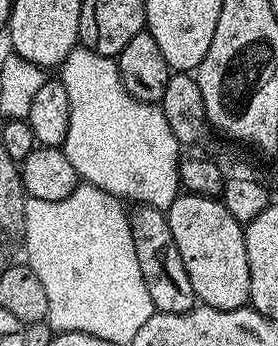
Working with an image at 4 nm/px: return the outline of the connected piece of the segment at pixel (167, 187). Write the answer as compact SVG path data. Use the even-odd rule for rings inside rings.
M82 46L74 48L67 61L62 64L61 79L65 90L69 90L71 111L71 125L61 147L69 162L73 162L73 170L77 170L79 177L124 202L149 204L164 210L173 206L173 202L181 194L181 145L173 130L169 130L169 122L162 107L133 98L133 94L129 94L129 90L125 90L121 82L118 63L112 57L102 56Z

